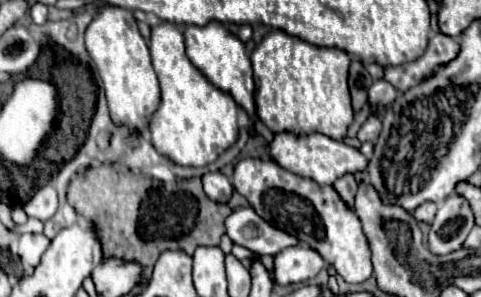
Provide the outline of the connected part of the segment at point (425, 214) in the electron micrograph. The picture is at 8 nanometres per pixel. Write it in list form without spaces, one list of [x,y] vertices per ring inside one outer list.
[[[427,201],[427,203],[423,203],[423,205],[419,205],[419,207],[415,209],[413,217],[415,217],[417,221],[421,221],[421,223],[431,223],[433,217],[435,217],[435,213],[437,213],[437,205],[431,203],[431,201]]]

